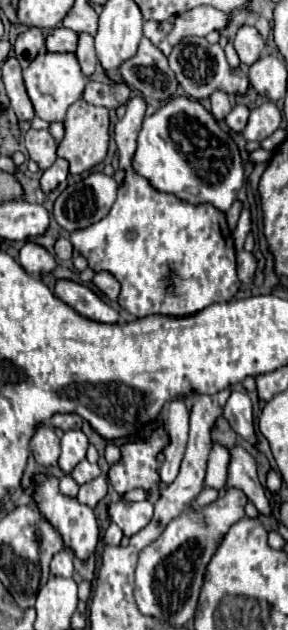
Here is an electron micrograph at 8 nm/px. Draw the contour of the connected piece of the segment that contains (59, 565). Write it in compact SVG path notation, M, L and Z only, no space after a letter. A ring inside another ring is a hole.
M66 549L58 551L52 557L52 561L50 561L50 573L52 575L60 575L60 577L72 577L72 571L74 571L74 567L72 567L72 553L66 551Z

